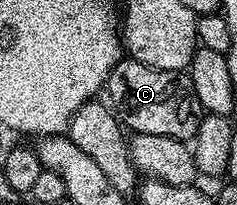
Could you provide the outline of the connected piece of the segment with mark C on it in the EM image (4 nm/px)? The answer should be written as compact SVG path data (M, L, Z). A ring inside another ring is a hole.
M123 59L116 63L116 67L108 75L104 86L108 104L114 110L119 121L131 134L143 133L144 135L164 135L168 139L193 142L194 136L204 116L204 110L200 99L196 99L196 87L192 87L192 79L186 71L164 71L153 69L144 63L133 59Z

